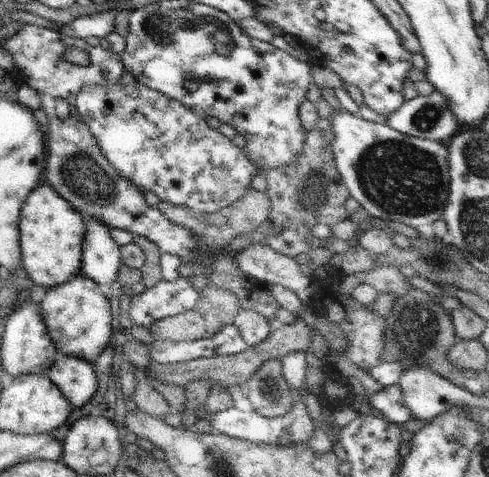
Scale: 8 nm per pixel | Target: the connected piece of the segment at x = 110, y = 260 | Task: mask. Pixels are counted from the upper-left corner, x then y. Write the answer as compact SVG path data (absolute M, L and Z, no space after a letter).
M92 218L86 226L81 273L108 292L111 284L117 281L119 267L122 265L120 246L109 234L112 228L105 226L101 220Z

